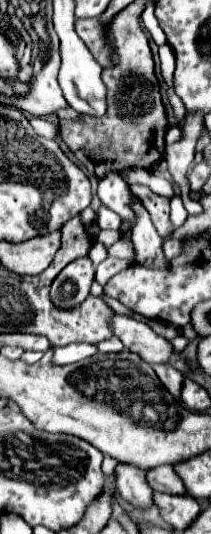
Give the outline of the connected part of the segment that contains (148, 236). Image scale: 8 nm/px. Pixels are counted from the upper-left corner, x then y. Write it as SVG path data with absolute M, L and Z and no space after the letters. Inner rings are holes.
M130 192L130 196L134 198L134 214L136 214L136 224L130 230L134 250L136 250L136 262L144 266L158 266L158 268L166 266L168 260L164 258L162 252L162 238L154 230L148 210L142 206L142 202L134 192Z

